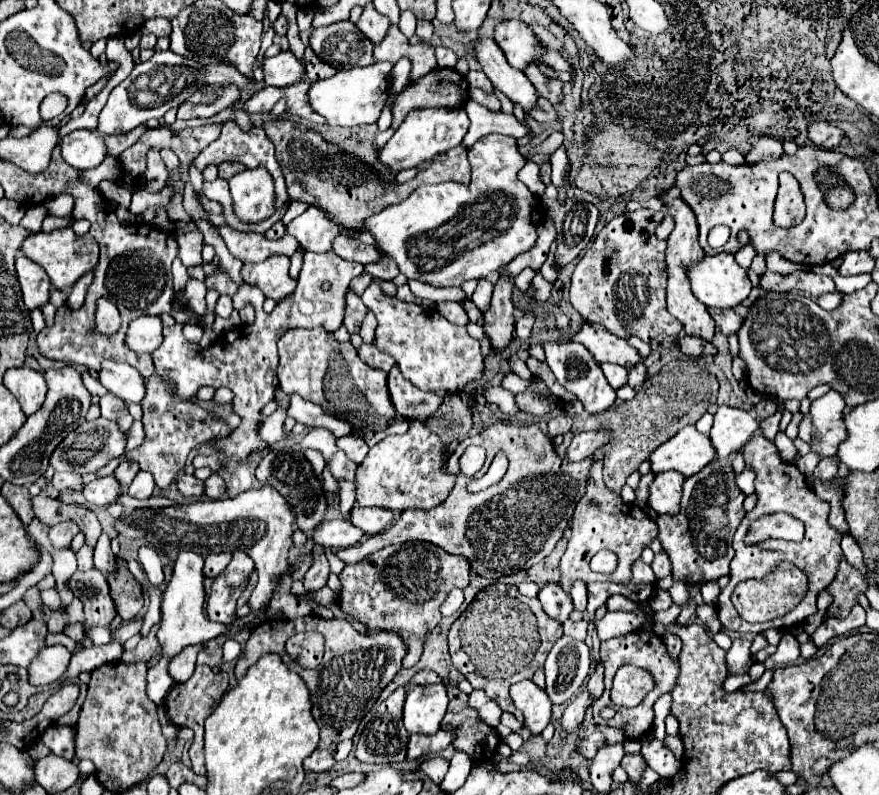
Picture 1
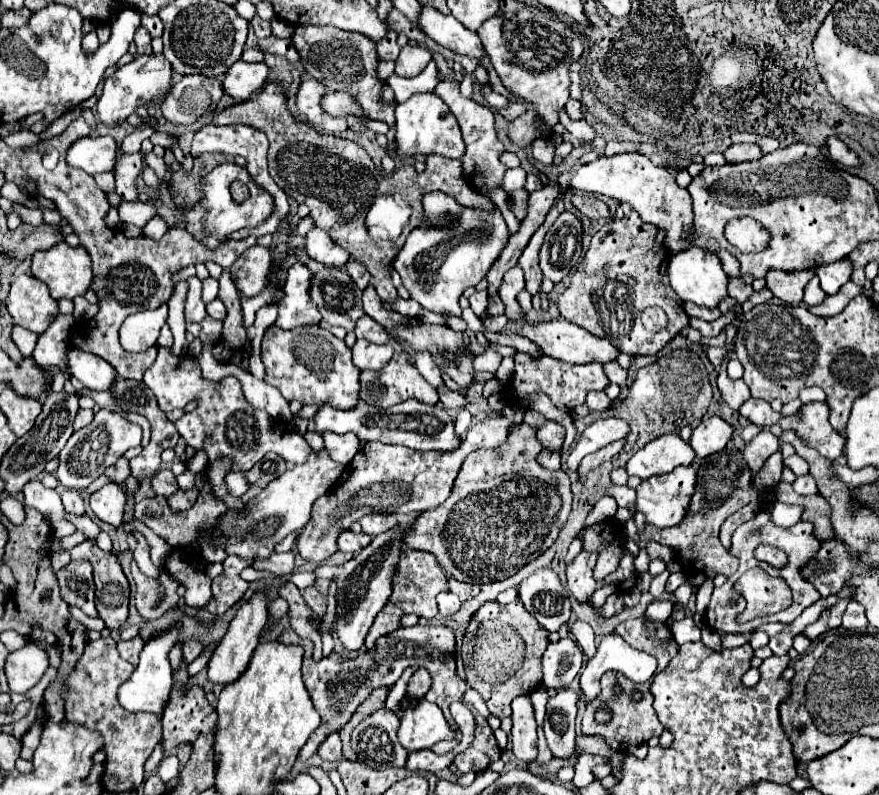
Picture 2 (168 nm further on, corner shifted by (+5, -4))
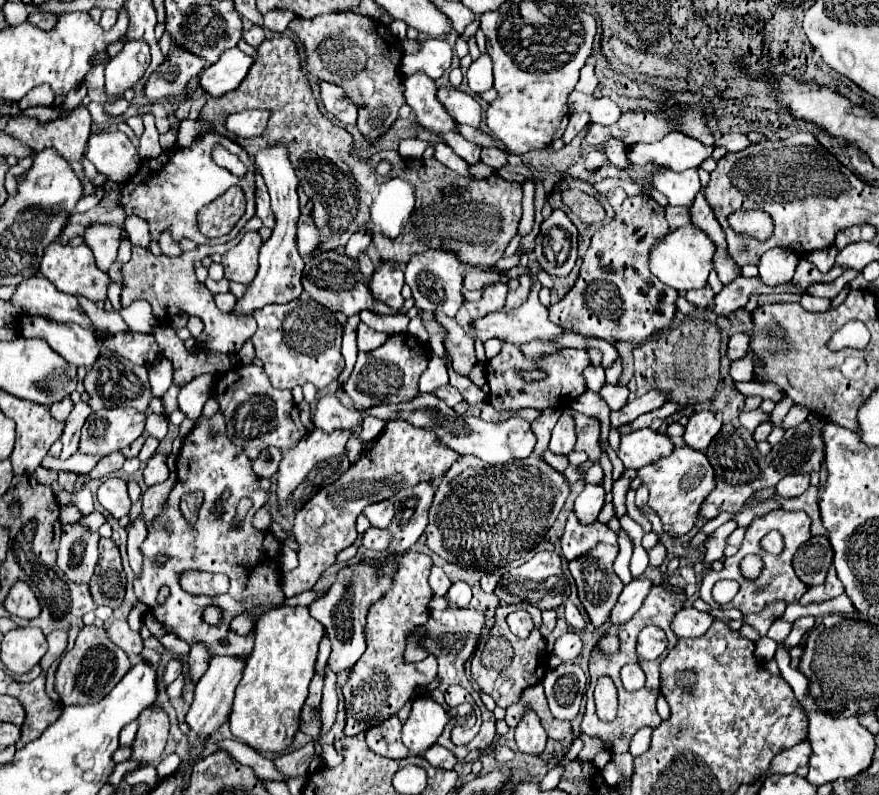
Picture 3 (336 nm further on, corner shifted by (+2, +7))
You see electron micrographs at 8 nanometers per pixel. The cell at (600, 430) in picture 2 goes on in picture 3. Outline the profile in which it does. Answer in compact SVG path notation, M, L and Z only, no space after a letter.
M651 390L651 392L635 398L635 400L629 400L629 402L625 404L625 408L611 412L611 428L617 428L617 426L621 426L621 424L629 424L629 422L633 422L637 416L659 408L663 402L665 402L665 396L663 396L661 392L657 392L657 390Z

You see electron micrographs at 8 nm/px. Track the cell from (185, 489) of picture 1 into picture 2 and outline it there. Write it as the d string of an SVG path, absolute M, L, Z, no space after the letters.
M160 469L152 475L150 479L150 485L152 485L152 491L156 495L164 495L164 497L170 497L174 491L178 491L178 485L176 485L176 477L170 469Z

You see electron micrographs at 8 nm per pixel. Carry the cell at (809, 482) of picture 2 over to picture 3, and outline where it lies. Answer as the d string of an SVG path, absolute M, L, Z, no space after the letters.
M805 474L785 476L785 478L775 486L775 488L777 488L777 494L787 496L787 498L801 496L801 494L809 488L809 478L811 478L811 476L805 476Z

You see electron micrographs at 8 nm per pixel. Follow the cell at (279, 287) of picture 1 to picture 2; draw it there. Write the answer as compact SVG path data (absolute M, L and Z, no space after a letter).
M254 245L246 249L230 267L232 279L242 295L254 297L266 289L266 275L270 273L270 249Z

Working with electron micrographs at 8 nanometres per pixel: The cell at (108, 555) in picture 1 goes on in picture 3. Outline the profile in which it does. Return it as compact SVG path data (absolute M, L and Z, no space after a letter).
M83 488L83 490L75 492L75 494L67 494L67 492L61 490L61 492L57 494L57 502L59 502L61 506L67 506L67 504L77 506L83 516L87 516L87 514L93 512L93 498L91 498L89 488Z

